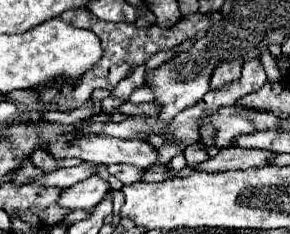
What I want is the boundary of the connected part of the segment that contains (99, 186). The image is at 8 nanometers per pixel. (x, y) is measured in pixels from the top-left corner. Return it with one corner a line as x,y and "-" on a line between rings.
91,176
71,188
67,188
61,198
59,204
63,208
69,210
79,210
79,208
93,208
97,206
97,202
101,202
105,198
105,194
111,192
111,186
107,180
99,178
99,176

